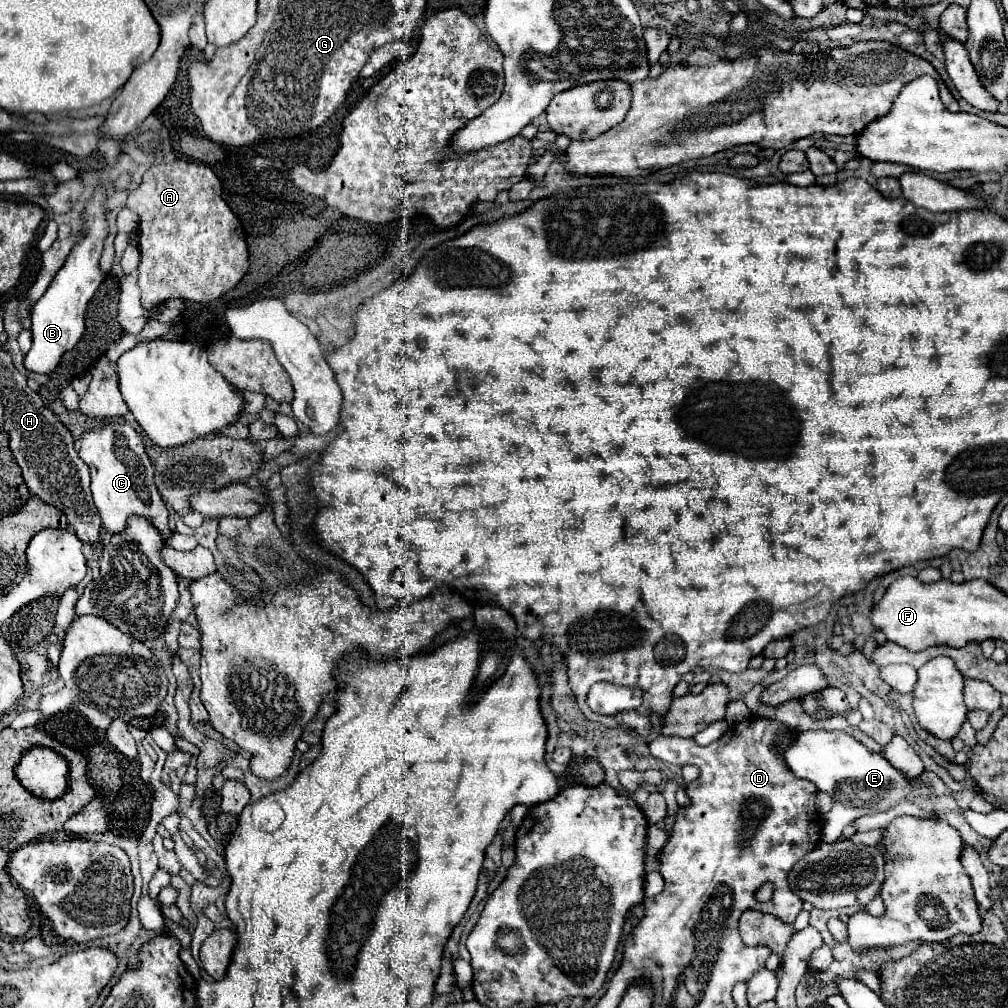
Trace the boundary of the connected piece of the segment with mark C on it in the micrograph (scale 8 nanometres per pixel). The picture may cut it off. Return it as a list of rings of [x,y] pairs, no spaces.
[[[120,418],[86,430],[80,438],[78,454],[90,466],[90,490],[94,496],[94,504],[102,516],[102,524],[108,532],[116,534],[124,530],[128,514],[140,514],[152,520],[162,538],[170,534],[166,520],[168,512],[154,484],[154,466],[144,452],[142,436],[132,426],[128,426]]]

